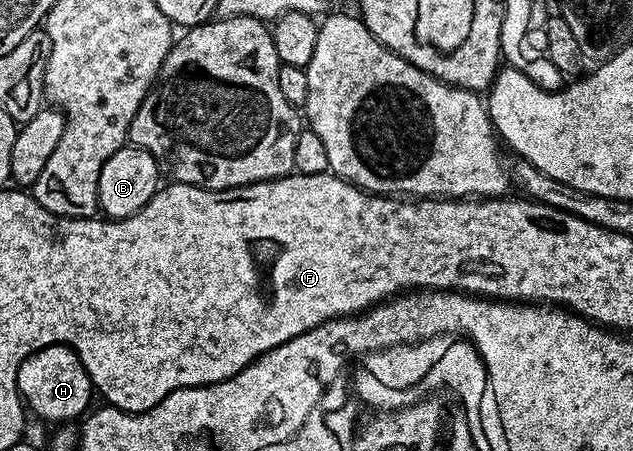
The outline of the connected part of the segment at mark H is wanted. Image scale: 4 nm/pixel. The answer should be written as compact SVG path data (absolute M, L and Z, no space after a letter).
M61 343L35 351L25 361L21 361L17 385L25 407L28 407L37 418L44 419L47 423L55 423L54 425L62 424L64 421L75 421L71 420L75 418L78 420L92 406L90 403L93 388L89 373L85 365L81 365L75 350Z

